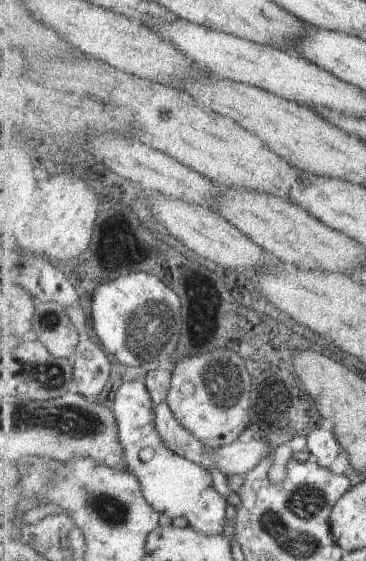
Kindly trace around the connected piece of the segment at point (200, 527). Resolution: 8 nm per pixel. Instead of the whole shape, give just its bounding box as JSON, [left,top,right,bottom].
[112,382,227,536]

